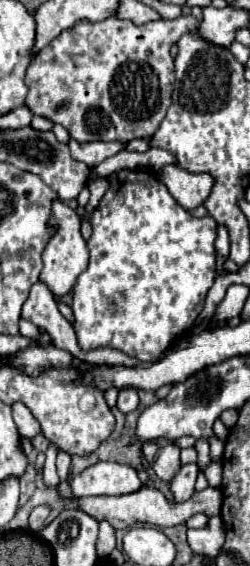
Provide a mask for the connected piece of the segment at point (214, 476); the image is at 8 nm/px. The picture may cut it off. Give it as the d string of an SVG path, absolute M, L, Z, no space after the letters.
M210 463L206 469L206 479L212 487L220 487L222 485L222 465L220 463Z

